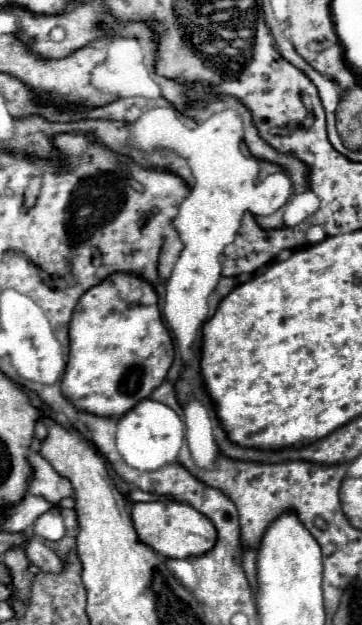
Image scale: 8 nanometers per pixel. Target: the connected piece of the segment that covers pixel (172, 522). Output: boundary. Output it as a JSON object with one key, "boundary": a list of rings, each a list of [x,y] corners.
{"boundary":[[[173,500],[133,504],[131,522],[135,526],[139,542],[143,542],[145,546],[149,546],[151,550],[155,550],[165,558],[189,558],[189,556],[205,554],[213,548],[217,540],[217,530],[207,516],[201,516],[201,512],[197,512],[189,504],[181,504]]]}

